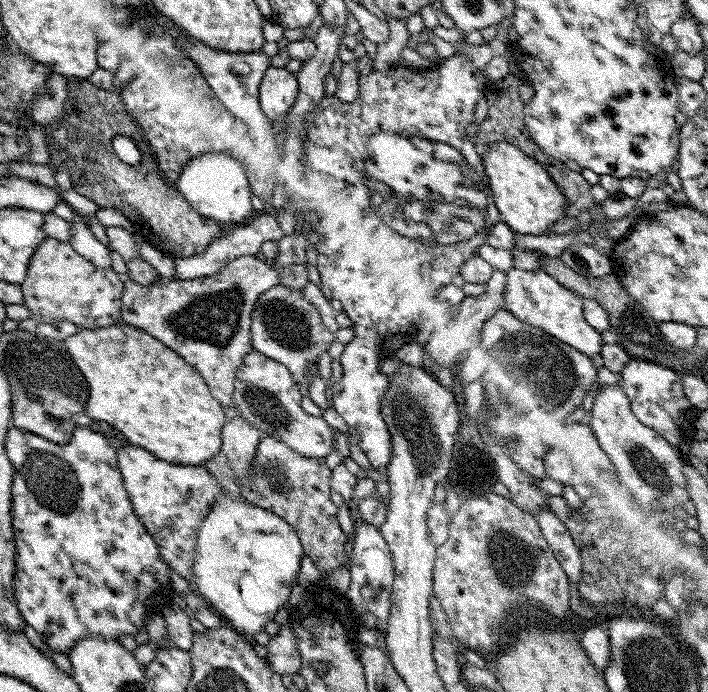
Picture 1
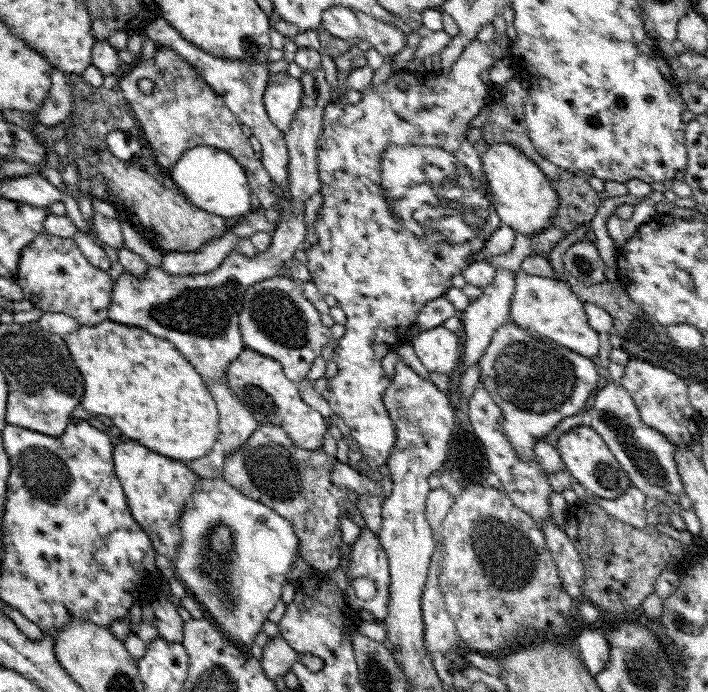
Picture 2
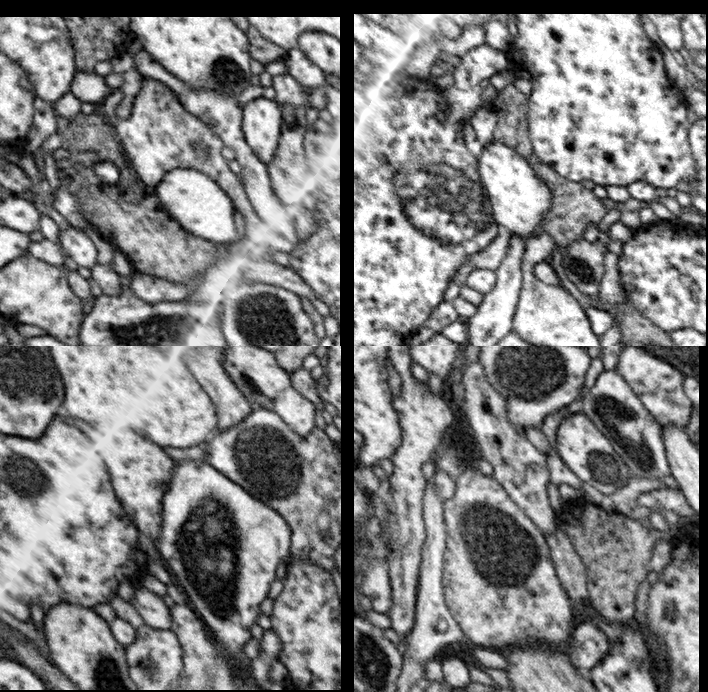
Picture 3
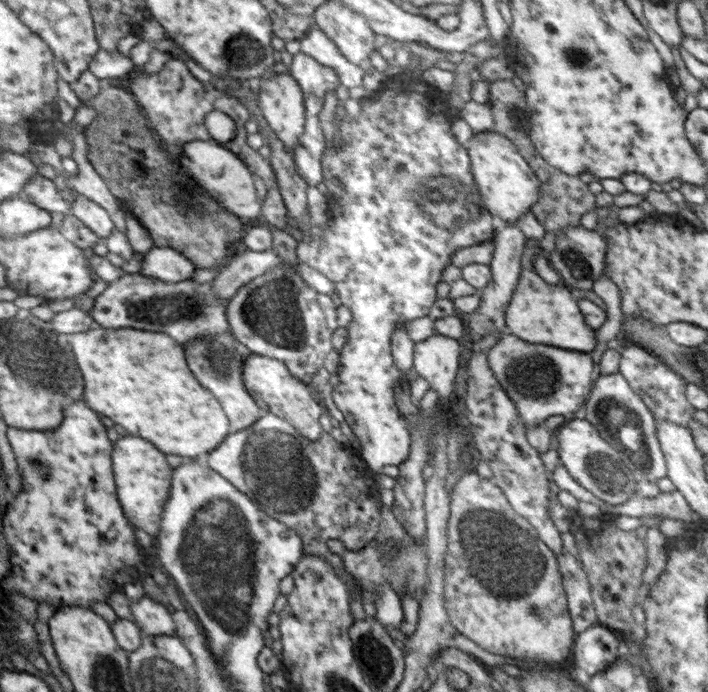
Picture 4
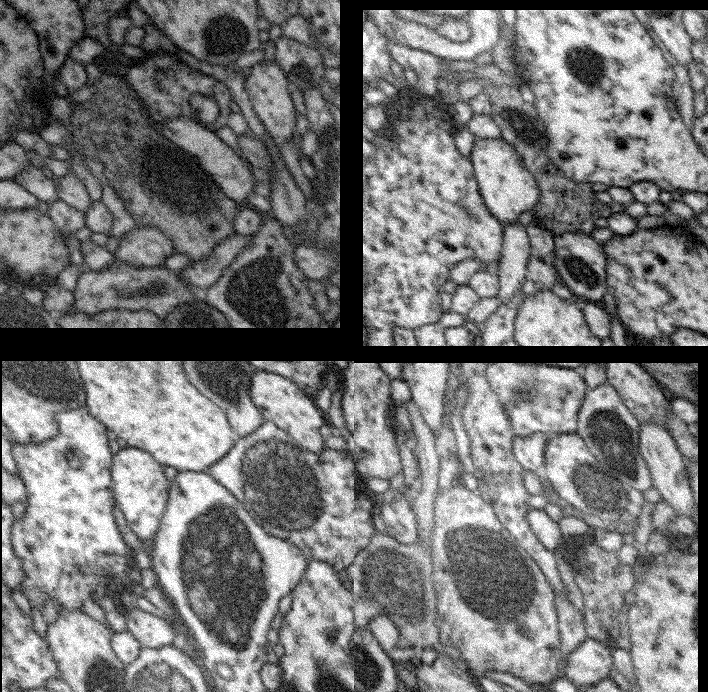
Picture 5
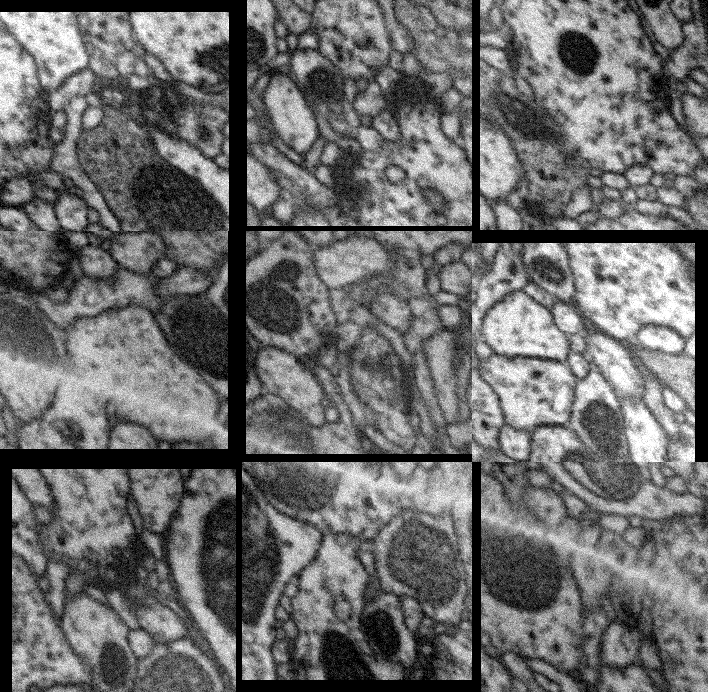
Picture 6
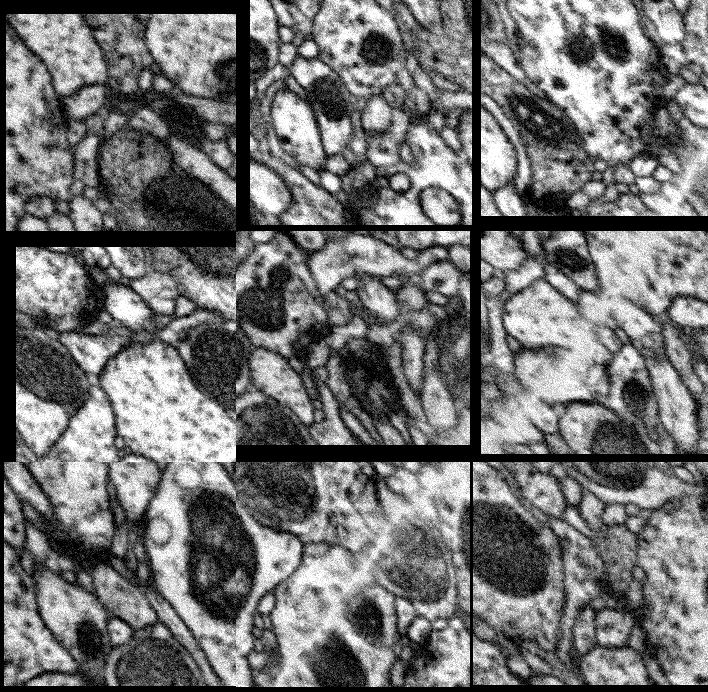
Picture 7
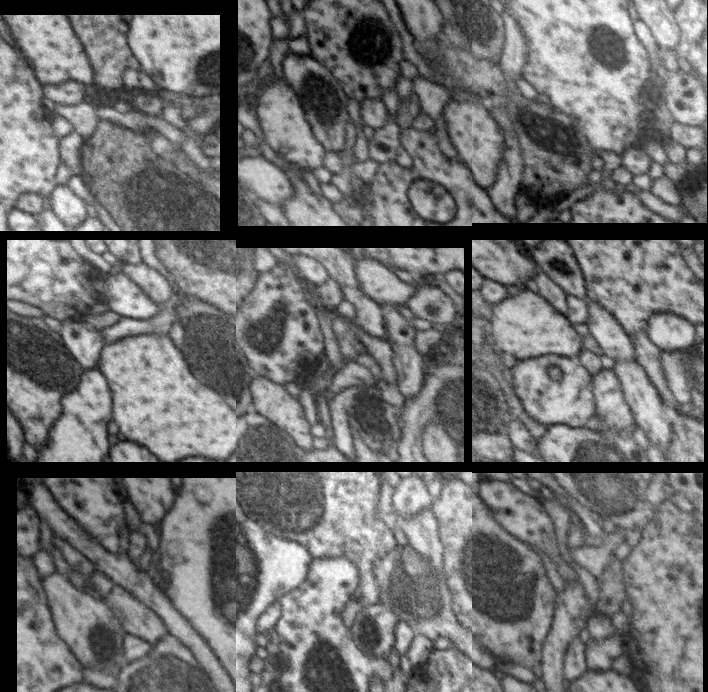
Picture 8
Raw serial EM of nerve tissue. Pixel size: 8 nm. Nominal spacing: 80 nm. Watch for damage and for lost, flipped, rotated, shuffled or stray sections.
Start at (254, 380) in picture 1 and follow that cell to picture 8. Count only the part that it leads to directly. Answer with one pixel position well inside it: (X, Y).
(271, 401)

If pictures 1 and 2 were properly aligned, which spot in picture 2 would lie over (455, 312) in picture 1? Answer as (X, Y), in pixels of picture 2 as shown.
(462, 315)

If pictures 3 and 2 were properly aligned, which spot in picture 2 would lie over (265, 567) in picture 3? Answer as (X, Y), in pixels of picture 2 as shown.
(273, 577)

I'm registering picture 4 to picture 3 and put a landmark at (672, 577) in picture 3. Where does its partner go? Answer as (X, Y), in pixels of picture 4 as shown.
(675, 585)

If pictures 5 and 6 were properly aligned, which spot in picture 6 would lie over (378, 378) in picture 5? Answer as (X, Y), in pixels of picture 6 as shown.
(391, 351)

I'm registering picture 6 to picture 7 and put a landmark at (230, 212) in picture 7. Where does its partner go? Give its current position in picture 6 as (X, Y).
(214, 201)

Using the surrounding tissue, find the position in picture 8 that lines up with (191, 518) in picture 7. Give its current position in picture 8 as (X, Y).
(208, 535)

